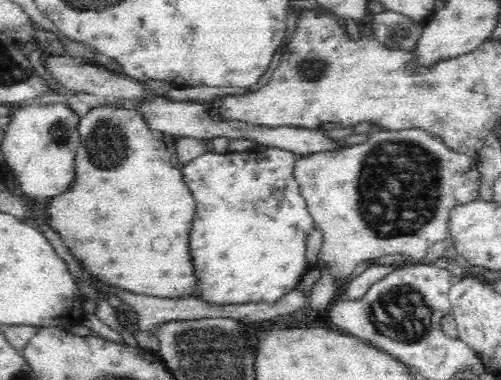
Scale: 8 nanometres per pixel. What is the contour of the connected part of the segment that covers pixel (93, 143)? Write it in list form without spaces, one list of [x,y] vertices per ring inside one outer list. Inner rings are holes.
[[[110,104],[99,105],[83,115],[79,133],[71,187],[45,203],[51,229],[63,239],[67,251],[91,277],[95,277],[99,285],[113,285],[129,293],[158,298],[187,296],[196,284],[187,251],[187,235],[191,231],[195,201],[183,181],[174,138],[149,129],[139,111]],[[161,235],[167,237],[171,245],[165,251],[155,251],[151,243]]]

